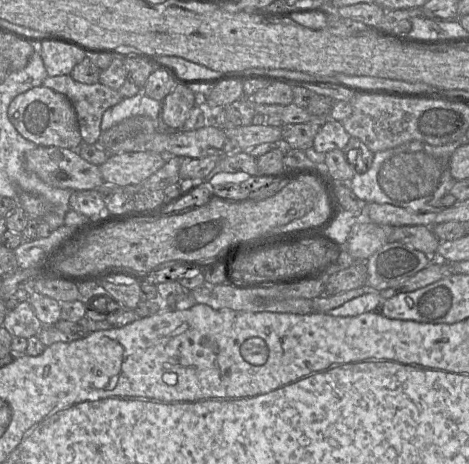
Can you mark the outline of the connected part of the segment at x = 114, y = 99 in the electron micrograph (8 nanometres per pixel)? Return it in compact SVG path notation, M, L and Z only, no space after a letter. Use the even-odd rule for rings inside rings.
M70 75L47 77L43 86L63 94L72 103L78 120L82 142L97 144L102 133L100 125L103 113L122 101L118 90L100 82L83 84Z

